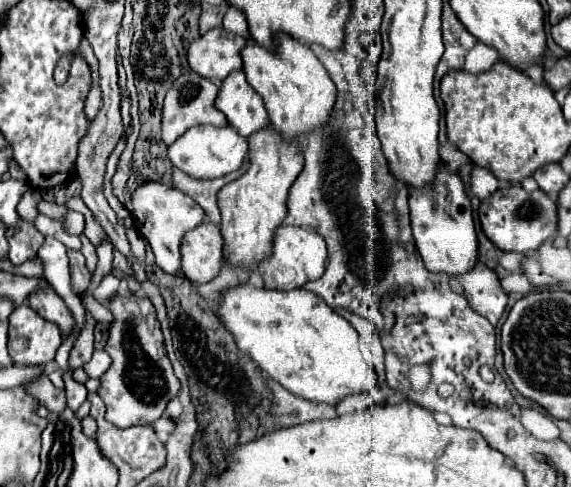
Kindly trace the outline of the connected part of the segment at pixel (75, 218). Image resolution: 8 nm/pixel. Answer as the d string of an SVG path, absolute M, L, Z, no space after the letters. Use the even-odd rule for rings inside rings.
M70 212L68 216L64 216L64 226L68 228L70 234L82 234L86 226L86 218L80 212Z

